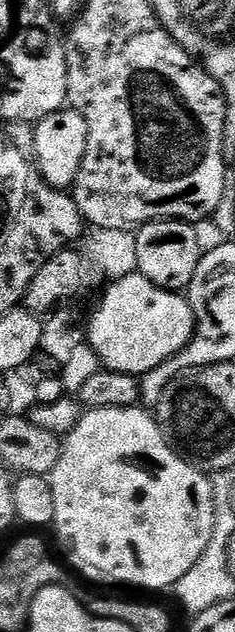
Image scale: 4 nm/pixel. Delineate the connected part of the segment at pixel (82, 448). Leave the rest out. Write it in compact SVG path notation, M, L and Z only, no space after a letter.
M135 406L133 408L92 408L89 409L85 415L83 415L82 420L75 427L75 429L65 437L60 458L56 462L54 471L51 472L48 477L50 485L52 486L52 502L56 502L56 510L54 511L54 522L52 528L53 531L58 531L59 538L62 539L68 547L70 547L71 554L74 555L84 567L91 568L92 571L99 572L100 575L107 576L108 579L115 580L115 582L118 584L131 584L131 586L134 588L166 588L166 590L170 590L173 589L176 582L180 582L180 578L184 578L184 574L188 574L188 570L192 570L192 566L196 566L196 562L200 558L200 554L204 554L204 550L212 538L212 534L214 533L216 495L214 496L214 488L212 485L210 485L211 477L207 475L207 473L203 472L202 469L195 468L189 460L185 460L185 458L183 458L179 452L176 452L174 447L172 447L170 444L170 441L167 440L164 433L162 433L162 427L158 425L157 419L155 419L151 413L149 416L149 414L145 411L149 412L145 407L142 406Z

